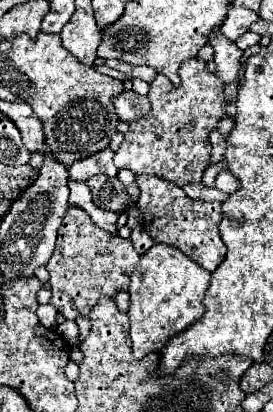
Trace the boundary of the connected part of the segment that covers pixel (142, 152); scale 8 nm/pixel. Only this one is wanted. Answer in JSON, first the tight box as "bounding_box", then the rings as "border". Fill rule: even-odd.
{"bounding_box":[114,56,226,186],"border":[[[196,56],[184,61],[179,69],[182,84],[176,88],[162,74],[150,82],[150,112],[140,120],[128,122],[124,142],[114,154],[114,163],[120,169],[138,174],[154,174],[176,186],[200,184],[204,170],[210,166],[210,140],[208,134],[216,128],[218,120],[226,114],[224,84],[208,72],[206,62]]]}

